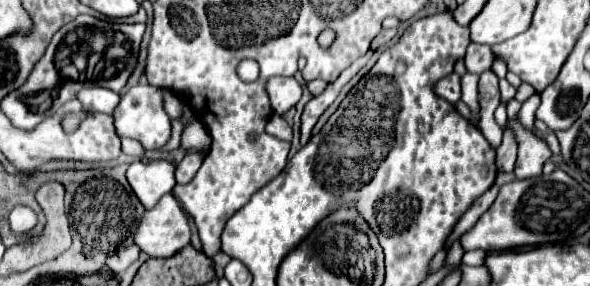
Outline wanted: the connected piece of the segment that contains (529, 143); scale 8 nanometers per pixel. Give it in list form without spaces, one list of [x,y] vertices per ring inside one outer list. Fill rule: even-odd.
[[[518,118],[508,120],[504,130],[510,130],[518,142],[518,160],[516,160],[516,168],[514,168],[516,178],[524,180],[524,178],[540,176],[544,162],[552,154],[546,140],[540,138],[538,134],[534,134],[532,130],[524,128]]]

